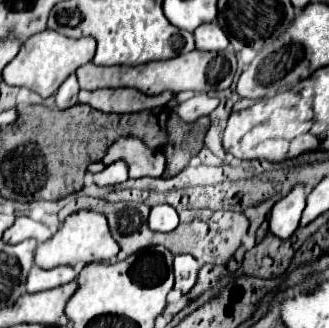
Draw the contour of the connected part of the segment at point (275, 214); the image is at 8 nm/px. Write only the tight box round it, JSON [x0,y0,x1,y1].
[269,185,307,239]

